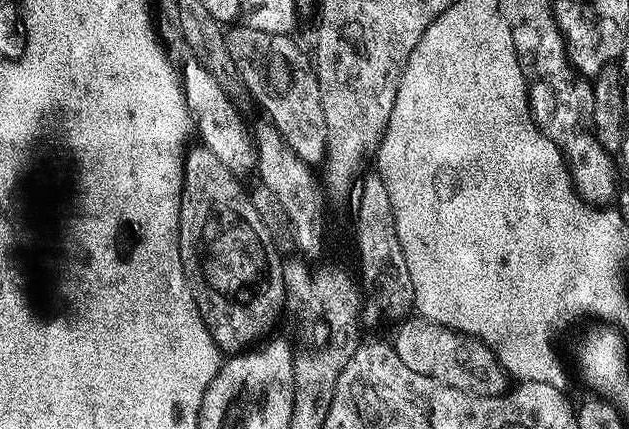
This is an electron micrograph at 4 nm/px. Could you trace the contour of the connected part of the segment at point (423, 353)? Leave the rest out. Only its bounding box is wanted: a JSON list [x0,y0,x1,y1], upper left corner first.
[392,320,508,397]

